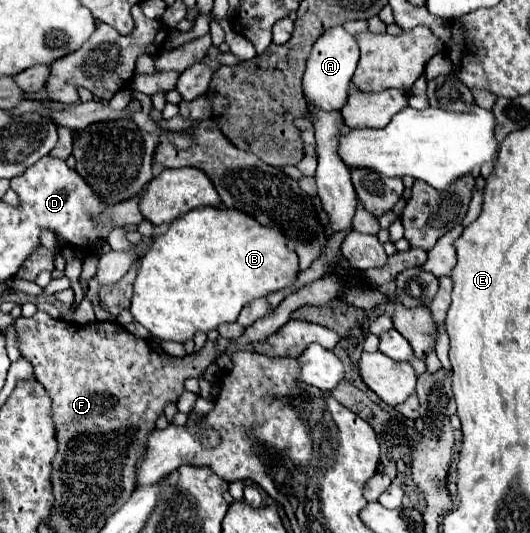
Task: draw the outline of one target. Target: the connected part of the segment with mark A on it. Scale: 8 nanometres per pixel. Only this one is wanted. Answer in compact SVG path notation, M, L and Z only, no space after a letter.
M336 26L324 32L306 62L306 72L302 78L302 90L310 106L320 106L320 110L342 110L348 100L348 86L354 76L358 64L358 44L352 34L348 34L342 26Z

